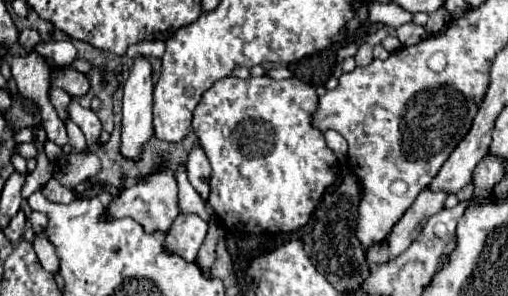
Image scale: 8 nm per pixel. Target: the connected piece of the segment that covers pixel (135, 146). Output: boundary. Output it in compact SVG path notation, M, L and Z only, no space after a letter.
M139 55L133 59L123 97L123 137L121 153L139 159L141 145L153 135L153 81L151 63Z

